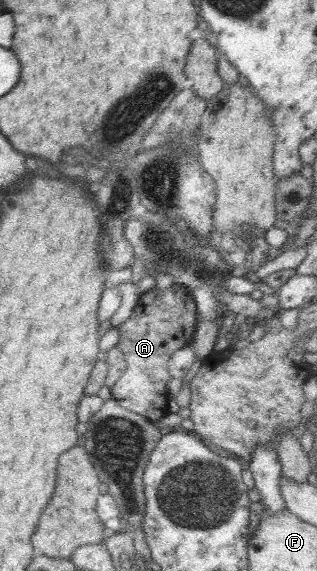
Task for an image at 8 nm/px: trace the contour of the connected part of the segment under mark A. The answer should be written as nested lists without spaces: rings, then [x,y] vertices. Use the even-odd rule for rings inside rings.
[[[173,285],[166,290],[154,288],[139,297],[139,302],[133,309],[131,318],[121,323],[117,329],[119,343],[116,345],[123,353],[124,362],[128,363],[125,373],[111,386],[111,395],[124,409],[146,416],[156,425],[166,415],[170,414],[168,400],[171,395],[166,388],[168,381],[172,379],[167,369],[167,362],[171,353],[177,349],[188,346],[195,334],[197,326],[197,309],[192,293],[188,293],[183,286]]]

